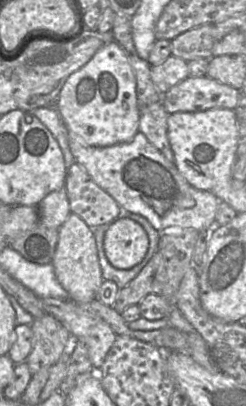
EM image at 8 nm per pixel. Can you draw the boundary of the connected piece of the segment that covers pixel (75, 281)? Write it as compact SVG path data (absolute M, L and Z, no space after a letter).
M71 212L59 228L59 239L51 264L54 266L57 280L68 292L70 300L89 303L98 299L98 291L104 279L98 260L96 240L93 229L75 213Z

